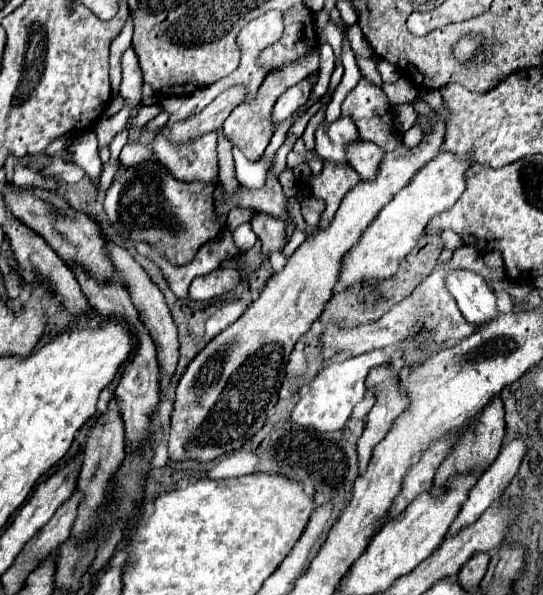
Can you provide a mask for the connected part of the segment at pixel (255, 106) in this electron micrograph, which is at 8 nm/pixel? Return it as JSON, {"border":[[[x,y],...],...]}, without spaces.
{"border":[[[316,47],[314,53],[310,53],[310,57],[300,57],[298,61],[294,61],[294,63],[290,63],[290,65],[284,65],[282,69],[272,71],[272,73],[264,79],[264,83],[260,85],[260,89],[258,89],[254,101],[250,101],[250,103],[246,103],[246,105],[238,105],[238,107],[230,113],[230,117],[224,121],[224,133],[226,133],[226,137],[232,141],[232,145],[236,145],[236,147],[246,155],[246,159],[256,161],[256,159],[264,153],[264,149],[268,147],[268,143],[270,143],[270,139],[272,139],[272,133],[274,133],[272,107],[274,107],[274,103],[278,101],[278,97],[280,97],[286,89],[290,89],[292,85],[296,85],[298,81],[302,81],[304,77],[308,77],[310,73],[318,71],[318,65],[320,65],[320,51],[318,51],[318,47]]]}

